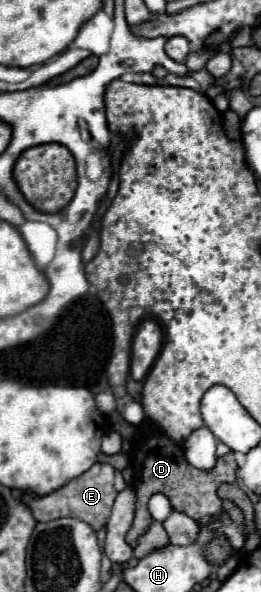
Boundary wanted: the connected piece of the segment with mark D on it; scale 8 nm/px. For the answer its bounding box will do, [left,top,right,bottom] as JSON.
[126,429,238,547]

